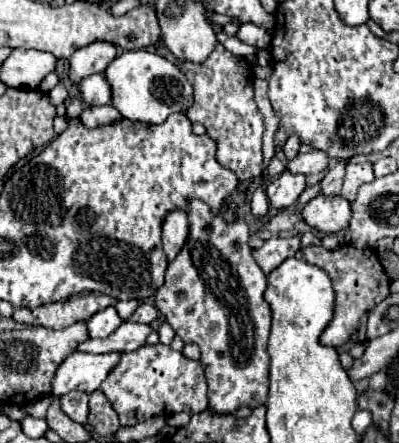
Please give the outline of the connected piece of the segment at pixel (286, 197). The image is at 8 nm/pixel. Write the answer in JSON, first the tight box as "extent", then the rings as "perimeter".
{"extent":[267,172,305,210],"perimeter":[[[283,172],[279,178],[275,178],[269,186],[267,186],[267,198],[271,202],[273,208],[281,210],[281,208],[289,208],[293,206],[301,192],[305,190],[305,176],[293,176],[293,174],[287,174]]]}

